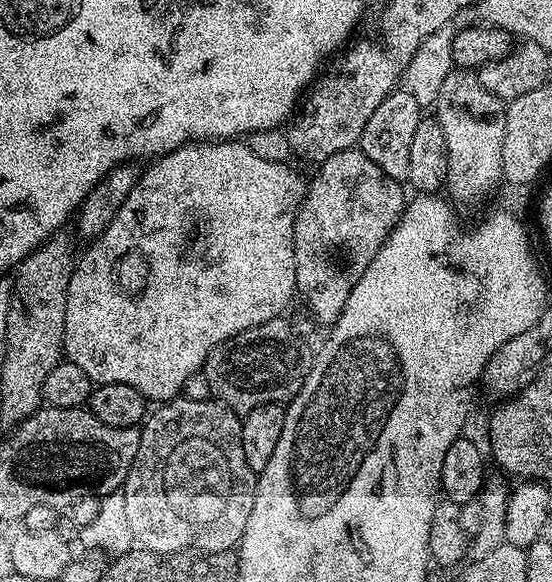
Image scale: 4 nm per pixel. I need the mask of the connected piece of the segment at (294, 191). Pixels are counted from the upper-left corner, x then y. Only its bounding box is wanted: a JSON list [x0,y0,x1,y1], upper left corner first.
[62,139,307,403]

